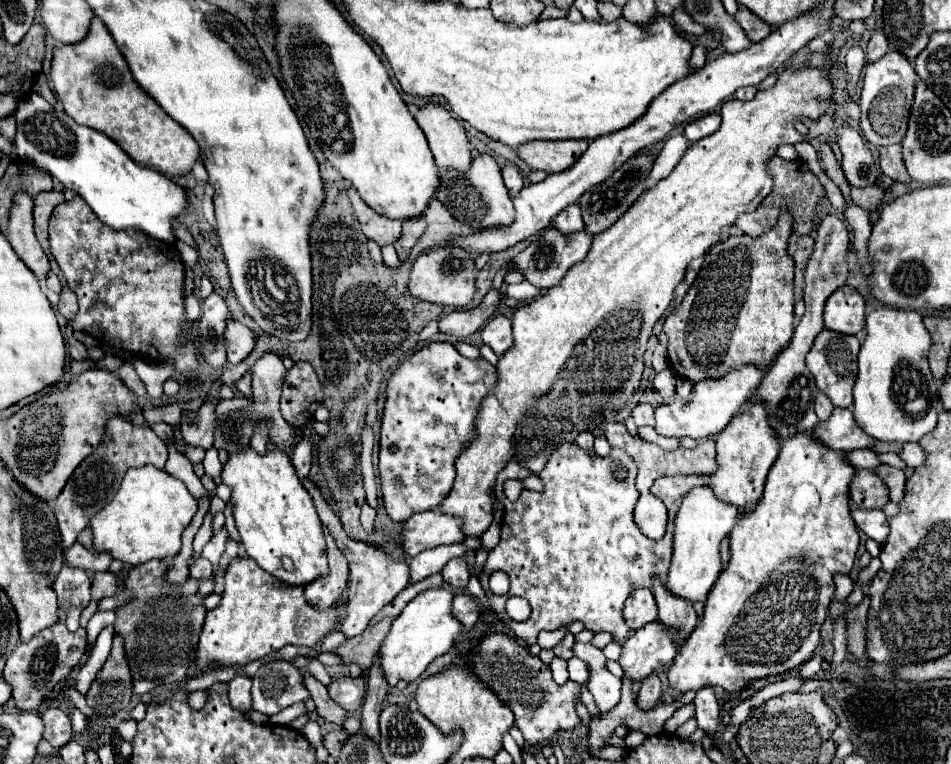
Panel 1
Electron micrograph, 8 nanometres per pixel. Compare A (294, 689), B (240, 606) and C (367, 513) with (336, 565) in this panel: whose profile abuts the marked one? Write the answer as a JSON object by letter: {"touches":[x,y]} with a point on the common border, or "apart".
{"A":"apart","B":{"touches":[314,604]},"C":"apart"}

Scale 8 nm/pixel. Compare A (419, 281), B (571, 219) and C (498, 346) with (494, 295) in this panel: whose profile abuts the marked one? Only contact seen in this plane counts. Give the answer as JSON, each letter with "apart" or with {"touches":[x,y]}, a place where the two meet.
{"A":{"touches":[457,308]},"B":"apart","C":{"touches":[488,320]}}

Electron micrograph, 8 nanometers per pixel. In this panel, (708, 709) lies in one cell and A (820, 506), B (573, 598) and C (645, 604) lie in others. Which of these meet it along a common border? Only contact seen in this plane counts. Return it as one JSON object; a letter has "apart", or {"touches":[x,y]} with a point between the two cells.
{"A":{"touches":[704,686]},"B":"apart","C":"apart"}

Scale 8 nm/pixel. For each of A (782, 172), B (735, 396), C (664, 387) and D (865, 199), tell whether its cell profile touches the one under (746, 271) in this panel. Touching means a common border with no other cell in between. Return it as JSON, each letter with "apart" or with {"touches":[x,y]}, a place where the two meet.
{"A":{"touches":[773,225]},"B":{"touches":[730,368]},"C":{"touches":[674,371]},"D":"apart"}

